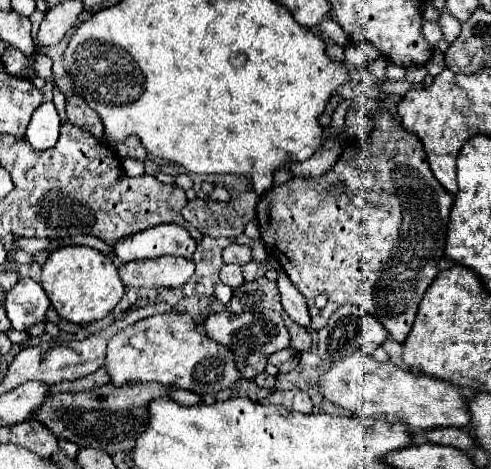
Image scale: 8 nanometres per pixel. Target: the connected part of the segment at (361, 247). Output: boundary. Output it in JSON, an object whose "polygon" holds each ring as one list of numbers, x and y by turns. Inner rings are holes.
{"polygon":[[384,109,376,113,374,123,372,135,358,145,346,145,342,157,322,177,292,177,266,191,256,207,256,215,268,255,284,267,294,287,306,297,312,317,310,327,314,331,322,329,340,305,356,303,366,313,374,315,394,341,404,343,422,295,438,275,438,261,444,259,454,195,450,195,432,175,424,147,414,133,406,131],[334,185,344,185,344,191,332,193],[320,293,328,297,324,309,314,305,314,299]]}

